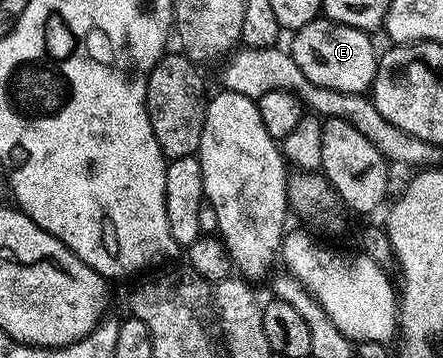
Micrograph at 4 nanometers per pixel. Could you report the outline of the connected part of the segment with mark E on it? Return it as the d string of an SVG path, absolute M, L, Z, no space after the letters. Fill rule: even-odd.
M326 16L314 18L305 28L290 35L291 58L321 88L333 88L337 92L367 94L372 89L375 73L379 67L377 49L371 43L372 35L366 30L358 30L340 22L332 22Z

